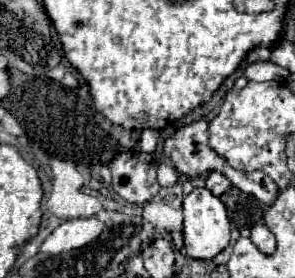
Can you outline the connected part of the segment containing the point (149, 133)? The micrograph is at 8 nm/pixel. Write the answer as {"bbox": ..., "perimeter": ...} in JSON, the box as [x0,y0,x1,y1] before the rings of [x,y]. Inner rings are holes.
{"bbox":[141,129,159,153],"perimeter":[[[145,129],[141,133],[141,149],[147,151],[147,153],[155,153],[157,151],[157,139],[159,139],[159,133],[157,131]]]}

